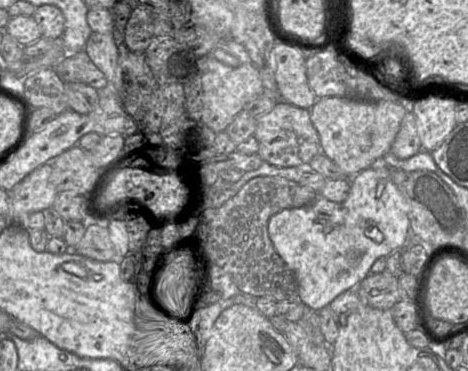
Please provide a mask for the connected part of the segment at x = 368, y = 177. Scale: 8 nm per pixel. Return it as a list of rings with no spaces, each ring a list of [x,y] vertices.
[[[380,163],[347,179],[350,192],[345,201],[335,203],[318,196],[306,206],[276,213],[268,223],[268,234],[276,252],[295,276],[299,300],[315,311],[329,306],[340,294],[358,288],[378,258],[406,248],[410,231],[407,204],[391,178],[391,169]]]

